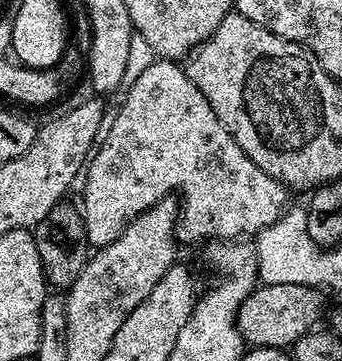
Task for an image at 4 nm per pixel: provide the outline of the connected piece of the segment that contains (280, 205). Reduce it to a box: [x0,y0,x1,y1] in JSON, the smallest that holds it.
[81,59,289,250]

